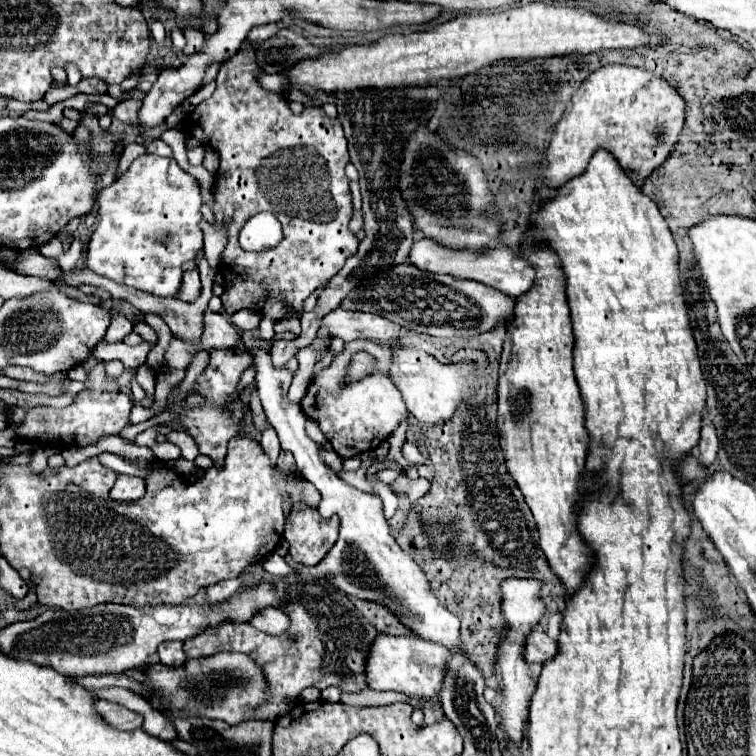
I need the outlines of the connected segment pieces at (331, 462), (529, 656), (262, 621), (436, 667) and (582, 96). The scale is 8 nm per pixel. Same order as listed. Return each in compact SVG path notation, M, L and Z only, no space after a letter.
M320 448L320 456L322 456L322 460L334 470L334 472L340 472L342 470L342 458L336 454L336 452L328 452L328 450L324 450L324 448Z
M538 626L526 642L526 662L530 664L546 664L550 658L554 658L558 654L558 642L550 640L546 636L546 632L542 630L542 626Z
M266 608L260 614L256 614L250 624L270 636L288 636L290 618L282 608Z
M378 634L368 654L366 678L372 690L392 690L408 696L436 698L438 690L442 690L448 662L450 662L450 652L444 646L438 646L436 642L426 642L418 636Z
M606 64L590 74L566 106L566 114L554 128L552 142L546 150L546 184L538 190L542 198L554 194L554 188L582 174L590 156L598 148L614 154L626 172L636 172L636 182L650 176L670 156L672 146L686 120L686 100L670 82L654 76L654 72L628 64Z

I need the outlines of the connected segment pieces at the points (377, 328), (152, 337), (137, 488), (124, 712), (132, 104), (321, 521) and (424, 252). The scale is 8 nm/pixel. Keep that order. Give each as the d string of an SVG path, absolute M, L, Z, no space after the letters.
M336 308L320 318L320 326L328 328L332 336L342 338L344 342L352 342L358 338L372 338L382 342L392 342L402 336L402 328L394 322L378 314L368 312L352 312L344 308Z
M139 322L133 327L133 331L138 333L144 341L153 342L153 346L156 345L158 337L155 331L145 322Z
M118 476L110 496L120 502L136 502L146 494L146 482L134 476Z
M96 700L96 712L112 726L118 730L136 730L142 726L142 716L120 706L114 702L106 702L106 700Z
M124 100L116 108L112 108L110 114L112 114L112 118L116 118L120 122L126 122L126 124L139 127L138 113L141 106L141 100Z
M298 504L288 516L284 538L290 544L288 554L294 562L316 566L338 538L338 516L322 518L316 508Z
M422 238L422 240L412 242L410 264L418 266L420 270L432 272L432 274L452 274L460 278L478 280L514 298L526 294L534 286L534 280L536 280L534 266L530 266L524 256L514 254L510 248L492 248L492 250L486 250L484 254L474 254L470 250L450 250L436 242L430 242L428 238Z

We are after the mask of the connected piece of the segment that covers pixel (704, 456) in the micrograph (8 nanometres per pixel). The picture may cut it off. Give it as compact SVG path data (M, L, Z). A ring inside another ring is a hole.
M704 424L700 430L700 444L696 456L704 466L710 466L716 458L716 452L718 452L718 438L716 438L714 424Z

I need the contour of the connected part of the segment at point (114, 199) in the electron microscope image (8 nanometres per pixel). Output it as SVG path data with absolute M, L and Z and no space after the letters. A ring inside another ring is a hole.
M156 154L138 156L126 172L116 176L110 186L104 186L96 194L96 230L88 244L86 266L99 275L126 286L150 292L160 298L176 298L182 284L182 264L192 262L202 250L204 234L200 228L202 220L202 198L198 180L184 172L174 158L162 158Z

